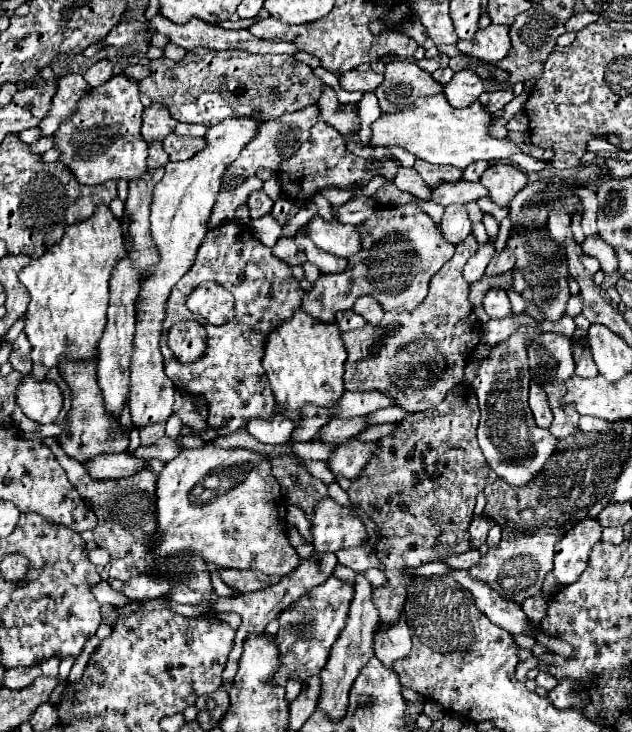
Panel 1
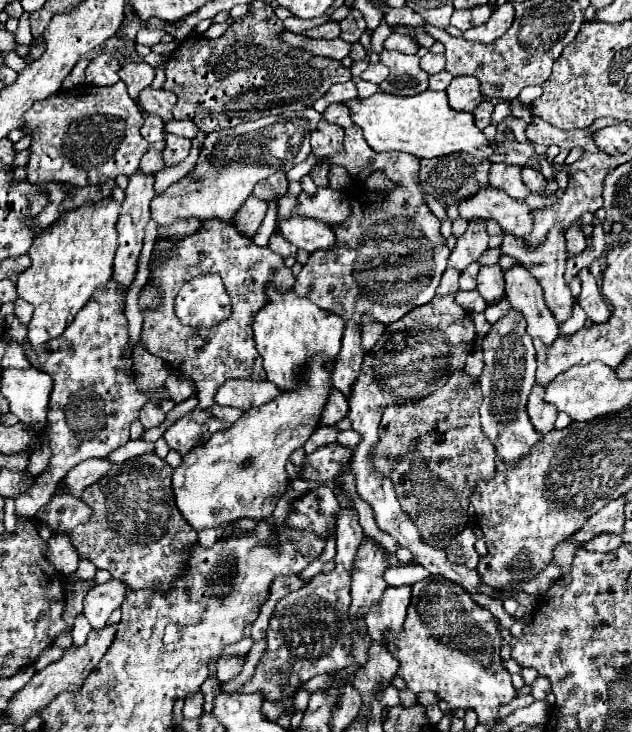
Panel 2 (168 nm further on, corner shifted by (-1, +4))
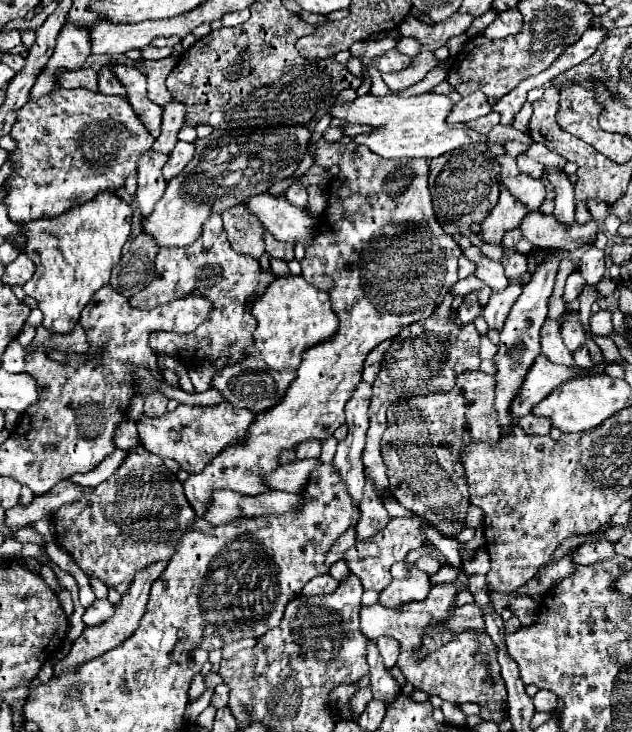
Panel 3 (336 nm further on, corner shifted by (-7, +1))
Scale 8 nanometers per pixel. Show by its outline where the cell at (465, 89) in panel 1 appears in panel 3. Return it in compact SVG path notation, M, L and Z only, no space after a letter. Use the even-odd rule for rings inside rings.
M474 91L452 107L452 113L448 115L448 121L450 123L468 123L472 119L478 119L478 117L490 113L490 111L492 111L492 107L486 101L486 95L480 93L480 91Z

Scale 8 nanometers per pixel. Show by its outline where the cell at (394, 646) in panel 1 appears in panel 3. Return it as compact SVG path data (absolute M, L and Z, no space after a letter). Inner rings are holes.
M410 567L410 573L402 581L392 581L382 593L380 593L380 603L388 609L400 609L406 603L412 601L422 601L426 593L430 591L430 581L428 573L418 571L416 567Z

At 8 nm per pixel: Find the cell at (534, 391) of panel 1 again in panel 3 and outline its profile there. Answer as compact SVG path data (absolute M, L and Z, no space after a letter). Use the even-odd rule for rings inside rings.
M534 413L524 415L522 419L518 419L518 423L530 435L550 435L550 429L552 429L552 421L550 419L538 417Z

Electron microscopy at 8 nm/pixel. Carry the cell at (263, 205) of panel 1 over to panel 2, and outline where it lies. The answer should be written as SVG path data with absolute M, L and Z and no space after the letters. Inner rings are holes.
M250 196L248 202L244 202L244 206L240 208L240 212L236 212L236 218L232 220L232 224L236 224L236 230L240 230L240 234L244 234L246 238L254 238L254 234L258 232L266 216L266 208L268 204L264 200Z

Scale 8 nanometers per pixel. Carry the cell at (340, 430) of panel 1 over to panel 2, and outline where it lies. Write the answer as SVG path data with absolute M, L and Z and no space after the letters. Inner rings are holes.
M320 426L320 428L312 434L312 438L308 438L308 442L304 444L304 452L310 454L310 452L314 452L316 448L320 448L320 446L324 446L324 444L332 444L332 442L336 440L338 432L340 432L338 428L332 428L332 426Z

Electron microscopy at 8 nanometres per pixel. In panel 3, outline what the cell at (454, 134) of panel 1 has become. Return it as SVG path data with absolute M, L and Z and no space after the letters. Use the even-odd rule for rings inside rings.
M424 93L418 97L398 97L398 95L386 95L386 97L374 97L374 95L362 95L352 103L336 103L330 113L336 119L350 121L350 123L362 123L374 127L372 133L356 135L356 143L364 143L370 147L376 155L396 159L396 157L424 157L434 159L444 153L450 153L462 145L470 143L486 143L488 137L474 133L466 123L448 123L446 117L450 115L452 101L448 95L436 95L436 93Z

